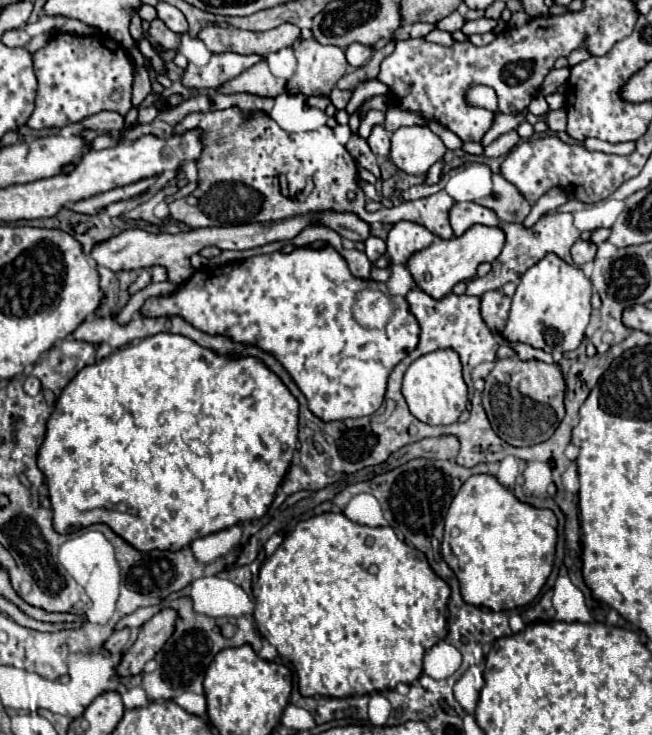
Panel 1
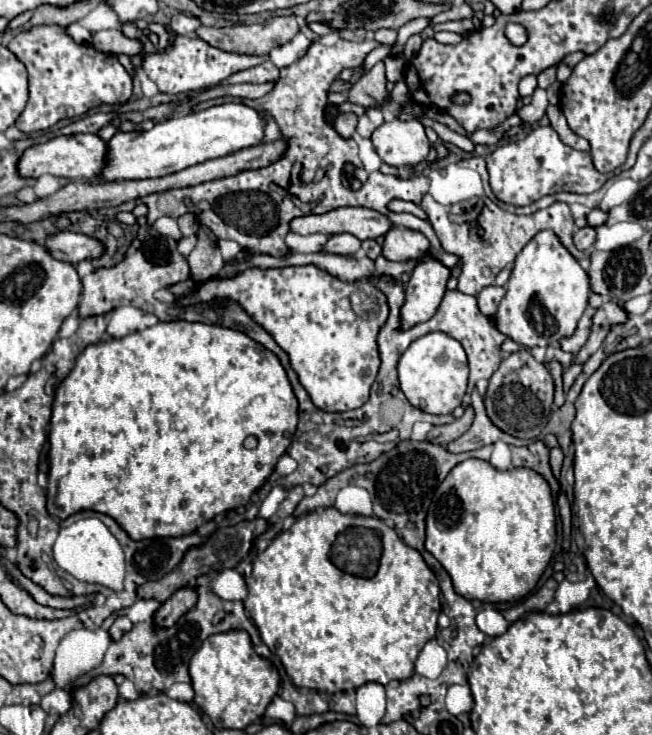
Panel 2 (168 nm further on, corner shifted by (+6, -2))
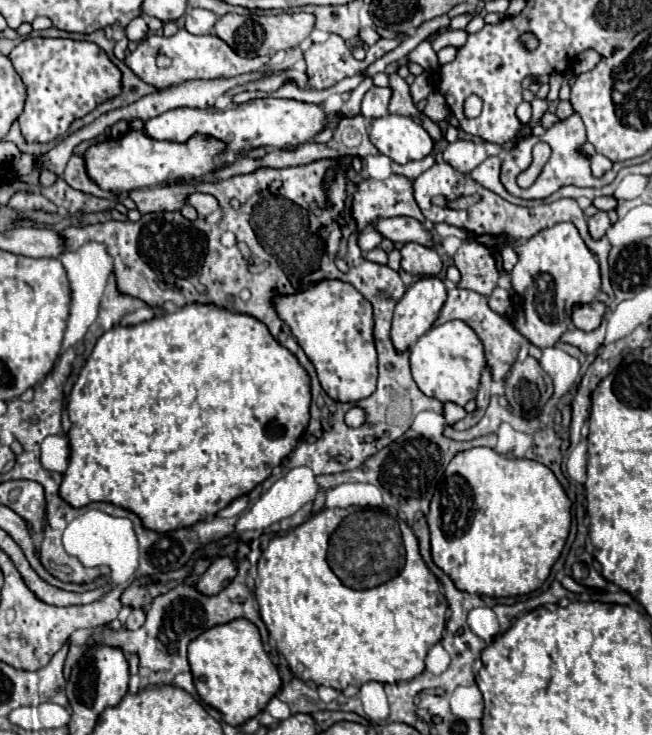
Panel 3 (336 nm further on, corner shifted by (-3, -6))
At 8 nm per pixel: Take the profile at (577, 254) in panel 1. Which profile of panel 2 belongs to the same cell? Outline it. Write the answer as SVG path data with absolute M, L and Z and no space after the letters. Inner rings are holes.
M593 226L579 228L579 230L575 232L573 240L575 240L575 246L577 246L579 250L589 250L589 248L593 246L593 242L595 242L595 228L593 228Z

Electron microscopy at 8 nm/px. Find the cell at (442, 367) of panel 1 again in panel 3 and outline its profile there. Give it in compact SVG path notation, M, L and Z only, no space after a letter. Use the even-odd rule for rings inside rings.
M450 320L430 328L410 350L410 370L416 386L422 390L422 394L440 400L442 404L454 402L458 406L466 406L466 402L474 400L484 366L486 360L482 342L474 330L460 320Z

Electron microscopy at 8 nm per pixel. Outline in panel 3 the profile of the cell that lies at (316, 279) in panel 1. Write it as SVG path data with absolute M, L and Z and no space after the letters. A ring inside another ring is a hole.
M320 280L296 294L276 294L274 310L278 310L278 318L286 322L314 364L318 380L330 398L356 404L374 394L378 380L374 316L370 302L354 286L338 280Z

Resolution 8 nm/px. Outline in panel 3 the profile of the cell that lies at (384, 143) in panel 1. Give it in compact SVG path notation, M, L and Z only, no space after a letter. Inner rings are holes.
M372 86L366 96L362 98L362 116L366 120L382 118L388 114L388 100L390 100L390 88L376 88Z

